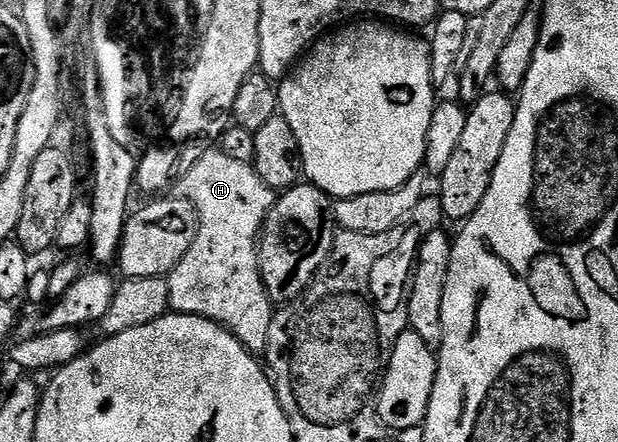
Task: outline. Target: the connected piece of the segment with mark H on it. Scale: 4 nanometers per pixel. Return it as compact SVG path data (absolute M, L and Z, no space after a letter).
M222 148L207 149L195 162L191 165L191 170L187 174L180 176L177 181L178 192L187 200L193 203L193 207L199 216L199 226L197 227L197 239L193 239L193 247L189 247L189 251L185 251L185 259L181 259L181 263L167 277L167 286L169 287L169 299L171 300L171 309L177 313L185 315L197 315L204 317L210 321L215 321L219 325L223 325L233 334L238 341L243 344L249 352L256 355L266 354L267 344L269 343L269 323L273 316L273 302L271 296L265 291L265 283L261 279L261 271L259 270L259 232L263 230L265 219L269 215L269 211L275 205L277 200L276 190L263 182L261 175L257 175L254 164L246 165L237 159L230 158L229 155L223 153Z

